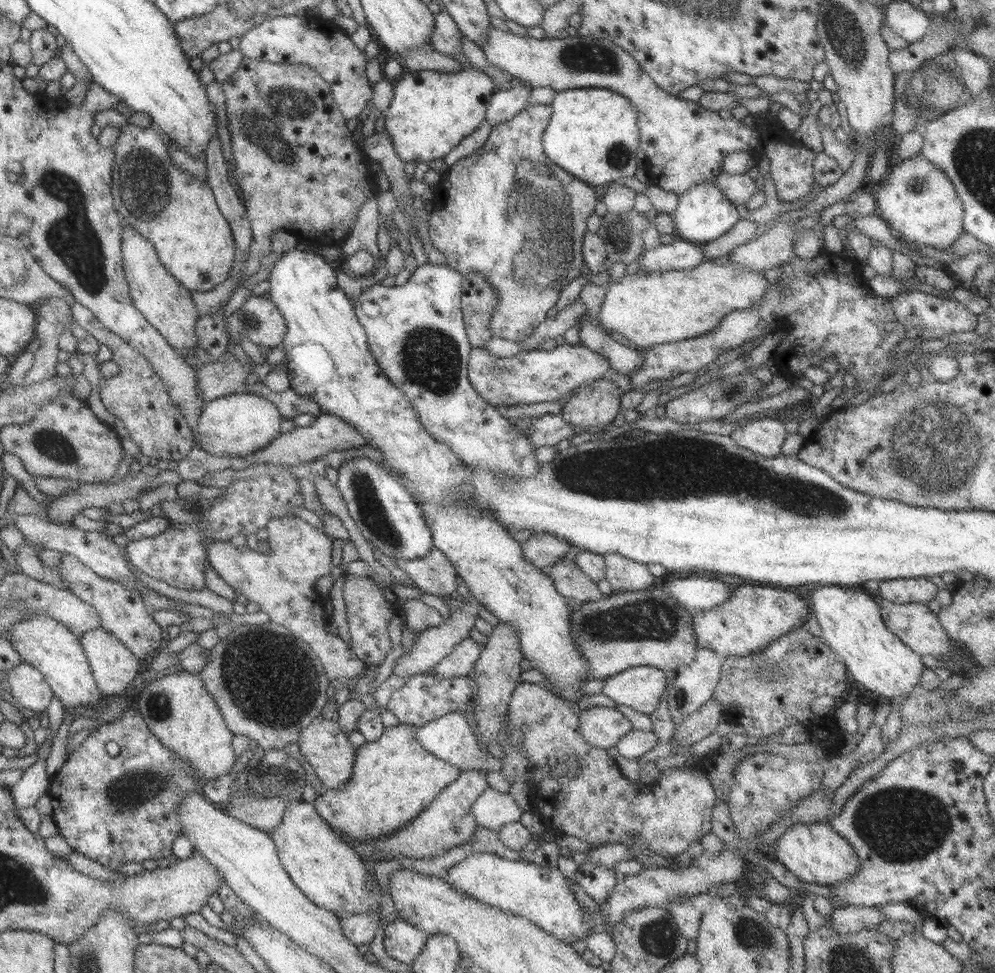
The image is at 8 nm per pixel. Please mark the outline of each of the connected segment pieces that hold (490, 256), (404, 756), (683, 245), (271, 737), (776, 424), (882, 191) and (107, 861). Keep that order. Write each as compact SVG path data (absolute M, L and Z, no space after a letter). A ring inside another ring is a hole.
M532 104L526 110L522 110L508 122L502 122L498 126L493 126L488 140L482 149L475 150L468 158L461 158L456 164L449 166L448 170L440 177L440 194L438 197L438 208L433 208L429 219L429 237L433 248L437 249L446 258L446 265L450 266L463 276L468 273L480 273L488 278L487 281L497 290L498 304L495 312L491 314L490 330L494 337L504 338L512 342L519 343L528 338L533 330L548 318L550 310L555 306L560 292L572 282L574 278L580 276L583 260L583 238L588 232L586 218L594 214L594 207L598 198L594 187L583 180L572 176L564 168L552 162L543 149L543 136L552 117L552 106L542 104Z
M398 723L398 726L385 728L384 734L374 741L366 741L357 748L355 763L350 780L338 791L325 791L312 803L317 813L340 834L356 841L369 841L384 837L401 829L406 823L417 817L433 800L434 797L453 783L461 770L430 754L414 736L414 725Z
M677 238L672 244L661 244L654 250L644 250L636 259L640 271L670 272L690 270L706 261L700 244Z
M271 620L257 625L248 622L234 625L233 631L213 648L208 664L198 674L217 702L232 735L244 735L250 741L255 740L260 751L283 749L288 744L297 743L300 731L321 717L329 700L329 678L318 655L290 629Z
M778 418L752 419L740 425L729 436L736 445L764 456L774 458L781 455L781 448L788 436L785 424Z
M921 152L891 167L876 191L877 213L887 220L902 241L948 249L963 232L963 202L946 173Z
M126 709L122 713L121 718L114 719L112 722L102 724L95 730L88 734L88 738L70 755L66 762L63 764L60 771L51 777L47 794L51 798L53 808L53 819L57 823L59 835L66 840L72 847L74 852L83 854L90 860L95 860L100 864L105 865L106 868L117 871L118 866L123 864L130 864L130 862L143 863L144 860L158 860L159 858L166 858L172 856L172 841L182 834L183 828L181 820L179 819L179 806L183 798L191 792L201 792L204 785L203 780L197 775L195 768L190 761L185 761L179 754L173 750L167 749L158 738L150 731L147 722L143 719L142 713L136 712L133 709ZM108 742L116 742L120 746L120 752L117 756L110 756L106 751L106 744Z

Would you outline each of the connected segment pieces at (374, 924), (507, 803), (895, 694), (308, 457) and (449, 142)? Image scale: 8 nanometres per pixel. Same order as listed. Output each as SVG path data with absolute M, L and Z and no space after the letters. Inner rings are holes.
M367 912L366 914L344 915L341 923L341 930L356 947L370 945L376 936L380 926L380 914Z
M488 787L486 792L480 798L477 798L473 804L473 813L480 826L485 826L487 829L498 832L504 825L518 822L523 812L510 793L500 793Z
M822 585L812 594L812 609L823 641L841 657L852 678L882 698L896 702L913 694L921 684L925 666L922 656L888 630L882 620L877 595L840 585Z
M320 414L310 426L294 427L287 433L278 435L269 446L244 456L244 459L252 463L275 463L290 467L314 463L322 456L334 451L347 451L365 444L364 437L349 422L334 416L333 414Z
M472 65L460 70L406 70L394 81L392 103L386 111L386 132L404 162L443 159L460 141L486 121L486 110L498 87L484 70Z

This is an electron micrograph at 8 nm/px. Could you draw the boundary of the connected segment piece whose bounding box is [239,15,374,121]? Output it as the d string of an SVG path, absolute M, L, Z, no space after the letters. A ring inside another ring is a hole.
M274 16L250 23L248 32L240 38L239 50L245 58L309 66L330 85L333 99L347 121L358 120L362 111L373 103L374 91L367 77L365 52L359 50L348 35L338 30L314 28L306 16Z

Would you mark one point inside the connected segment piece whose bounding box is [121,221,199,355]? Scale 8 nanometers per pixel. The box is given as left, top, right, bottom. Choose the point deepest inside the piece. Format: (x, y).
(168, 306)

